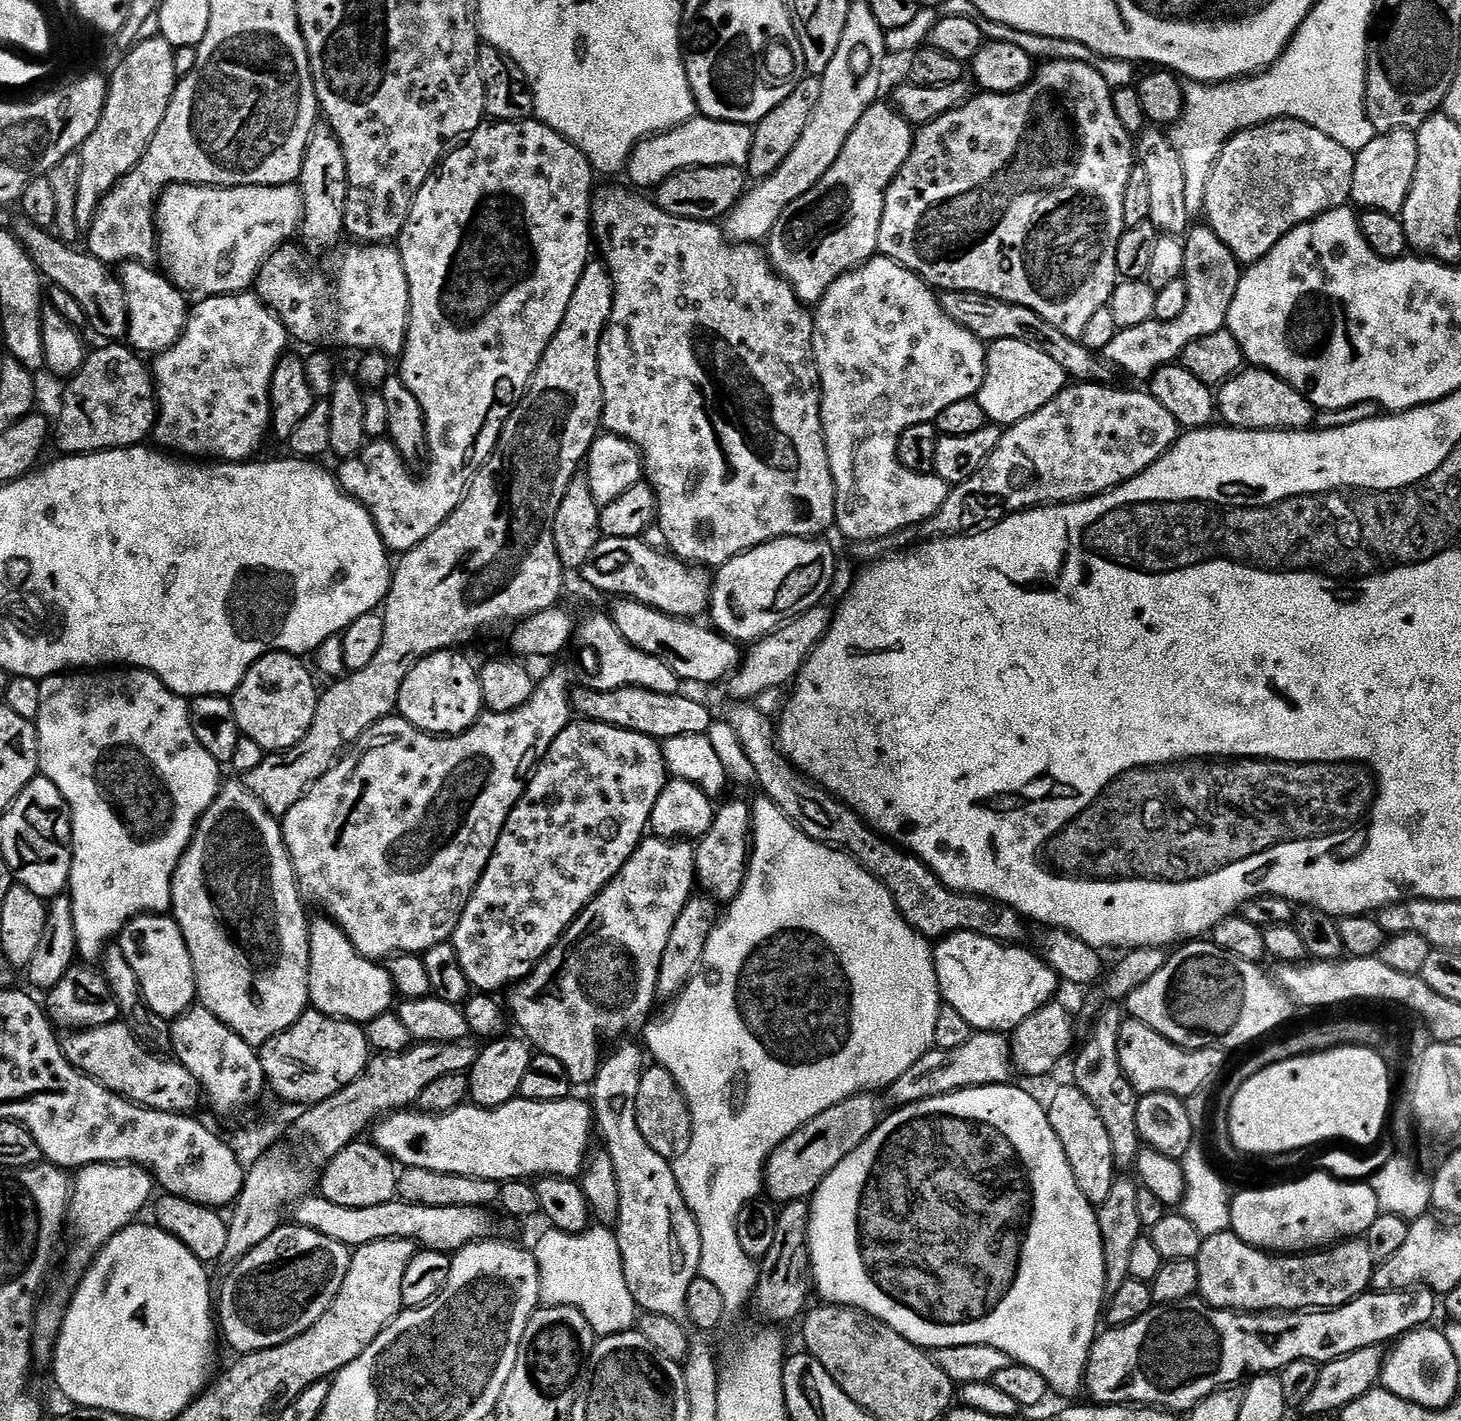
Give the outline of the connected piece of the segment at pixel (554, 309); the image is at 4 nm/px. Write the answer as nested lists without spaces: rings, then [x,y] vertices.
[[[539,119],[531,120],[501,120],[499,122],[485,122],[467,137],[459,146],[453,147],[436,165],[436,169],[428,175],[426,182],[422,186],[422,190],[418,190],[418,194],[412,199],[412,208],[408,211],[408,217],[404,223],[404,228],[400,231],[398,237],[398,247],[400,249],[400,257],[402,258],[402,266],[406,270],[406,278],[408,279],[408,293],[410,294],[410,302],[408,303],[408,337],[404,343],[404,350],[399,357],[398,375],[406,382],[406,386],[410,386],[410,394],[414,394],[414,398],[418,398],[418,406],[422,406],[422,414],[426,422],[426,430],[428,431],[428,455],[426,464],[428,473],[416,481],[411,476],[409,465],[404,463],[404,459],[398,454],[398,450],[392,445],[391,440],[387,438],[376,438],[371,442],[365,443],[364,449],[356,456],[346,456],[339,461],[340,469],[335,469],[334,475],[336,481],[340,483],[340,489],[352,496],[360,505],[368,511],[374,518],[374,522],[378,526],[378,534],[382,538],[382,542],[388,547],[389,553],[403,554],[414,550],[414,546],[418,546],[418,542],[426,542],[426,538],[430,538],[430,534],[434,534],[434,530],[438,530],[438,526],[442,526],[442,522],[446,522],[446,518],[450,518],[450,514],[454,514],[456,507],[462,502],[468,485],[472,483],[475,472],[486,463],[492,456],[492,451],[496,449],[497,442],[500,441],[500,435],[504,429],[505,422],[512,416],[512,409],[516,406],[516,401],[523,398],[524,393],[528,391],[528,386],[532,382],[536,369],[540,366],[540,360],[546,354],[546,350],[550,346],[550,342],[554,338],[554,334],[558,334],[558,330],[562,326],[562,318],[566,318],[566,310],[570,306],[570,298],[574,298],[574,290],[578,286],[578,282],[582,278],[582,270],[586,270],[586,266],[590,263],[588,256],[588,247],[594,244],[594,229],[592,226],[592,198],[594,195],[594,187],[592,188],[592,176],[594,177],[594,169],[592,163],[582,154],[582,150],[578,150],[578,146],[574,146],[565,136],[558,134],[548,124],[540,123]]]

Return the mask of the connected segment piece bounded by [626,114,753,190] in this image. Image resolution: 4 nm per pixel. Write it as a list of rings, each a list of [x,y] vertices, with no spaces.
[[[703,114],[685,124],[640,140],[628,159],[626,176],[640,190],[654,190],[675,172],[702,166],[734,166],[744,168],[750,158],[753,129],[747,124],[735,124],[725,120],[712,120]]]

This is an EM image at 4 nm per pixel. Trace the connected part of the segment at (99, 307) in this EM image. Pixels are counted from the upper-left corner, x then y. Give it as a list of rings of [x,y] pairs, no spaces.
[[[17,218],[16,221],[13,222],[13,224],[10,224],[10,230],[14,233],[17,238],[20,239],[22,242],[22,246],[27,250],[27,252],[30,254],[30,258],[35,262],[36,269],[41,274],[41,277],[45,281],[49,280],[49,285],[51,285],[52,288],[61,288],[62,290],[66,290],[66,294],[70,294],[70,298],[74,298],[74,302],[78,302],[78,306],[82,306],[82,314],[84,315],[87,327],[90,329],[93,328],[94,331],[97,332],[98,335],[101,336],[101,341],[104,342],[120,342],[127,337],[128,334],[128,307],[126,306],[126,294],[124,293],[123,286],[120,285],[117,273],[113,271],[111,267],[107,264],[103,264],[101,260],[98,258],[94,258],[92,256],[92,253],[87,250],[81,250],[81,252],[75,252],[77,249],[73,247],[71,244],[64,243],[63,240],[60,239],[59,236],[53,234],[49,229],[46,228],[39,228],[38,226],[34,226],[34,222],[30,222],[29,220],[25,220],[23,218]]]

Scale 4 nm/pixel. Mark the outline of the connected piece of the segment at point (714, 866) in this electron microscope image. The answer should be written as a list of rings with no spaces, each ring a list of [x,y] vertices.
[[[747,799],[732,800],[716,808],[716,817],[710,830],[706,830],[706,834],[699,837],[695,845],[698,884],[713,900],[731,902],[742,890],[748,873],[751,839],[752,810]]]

